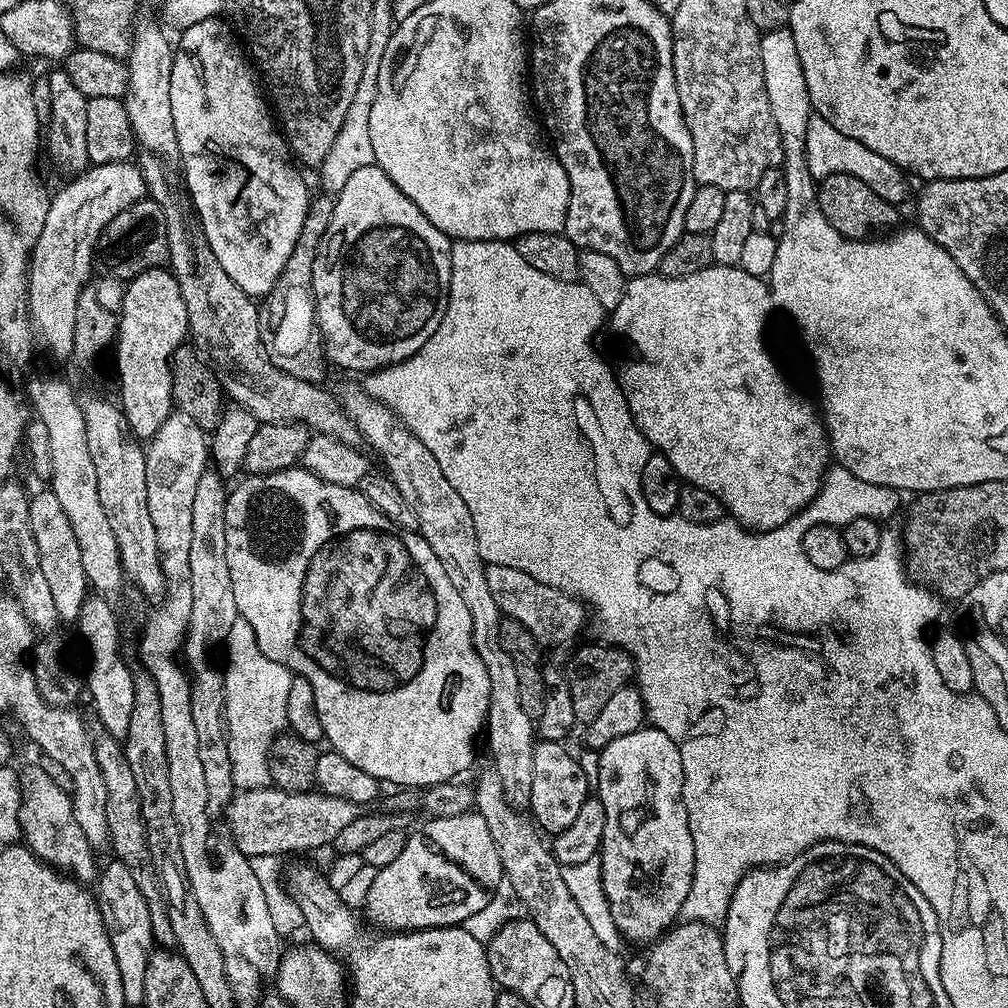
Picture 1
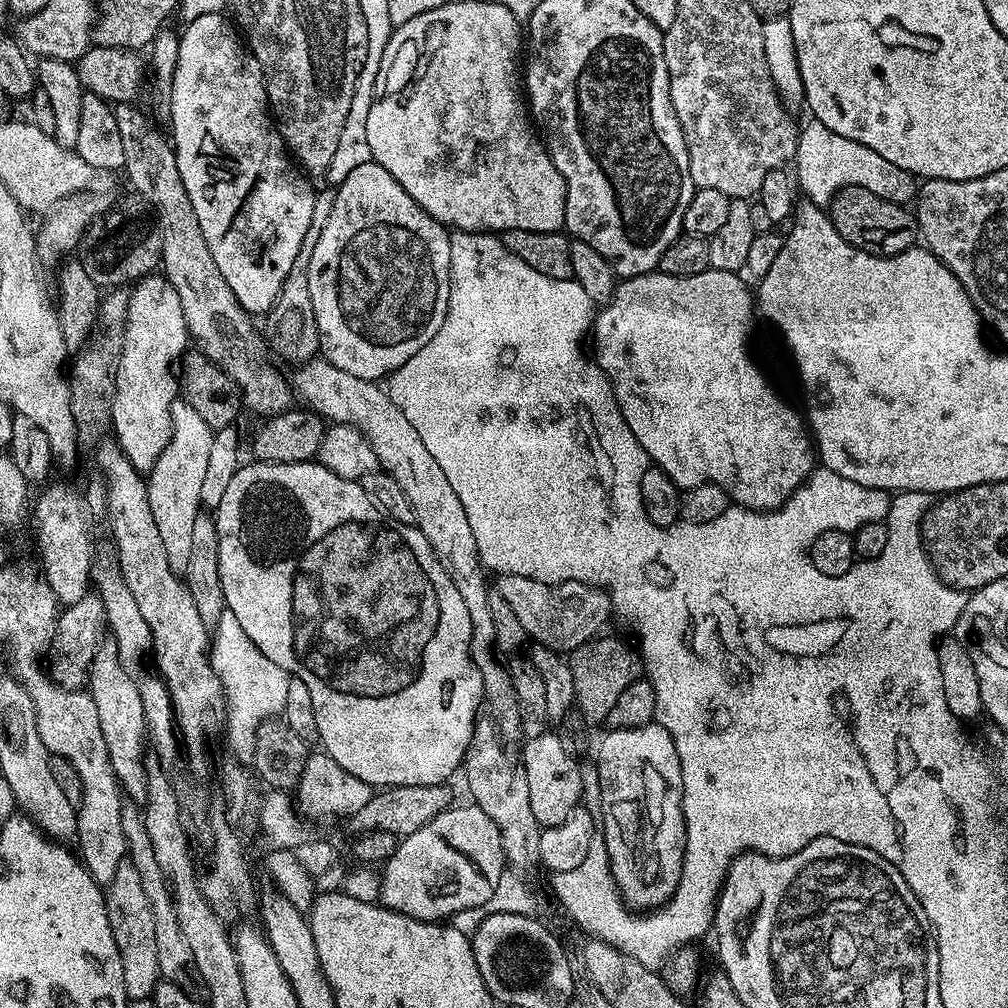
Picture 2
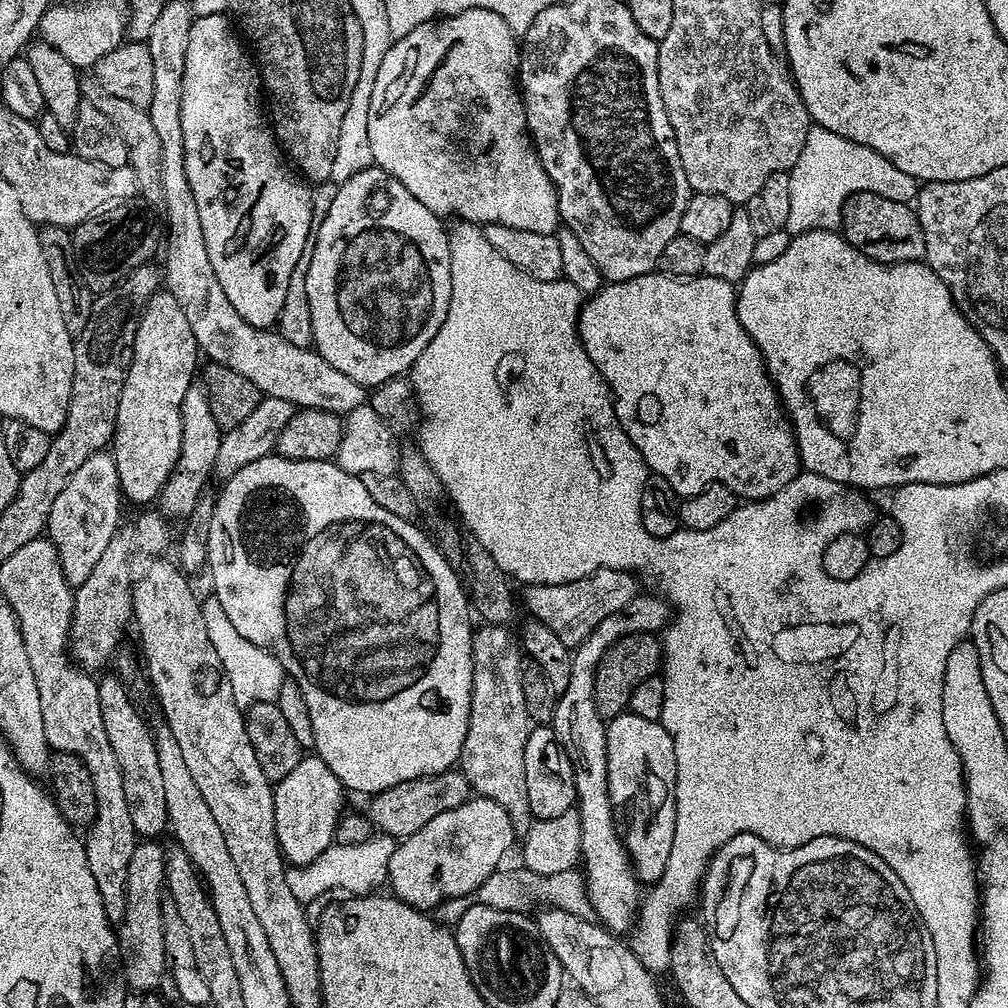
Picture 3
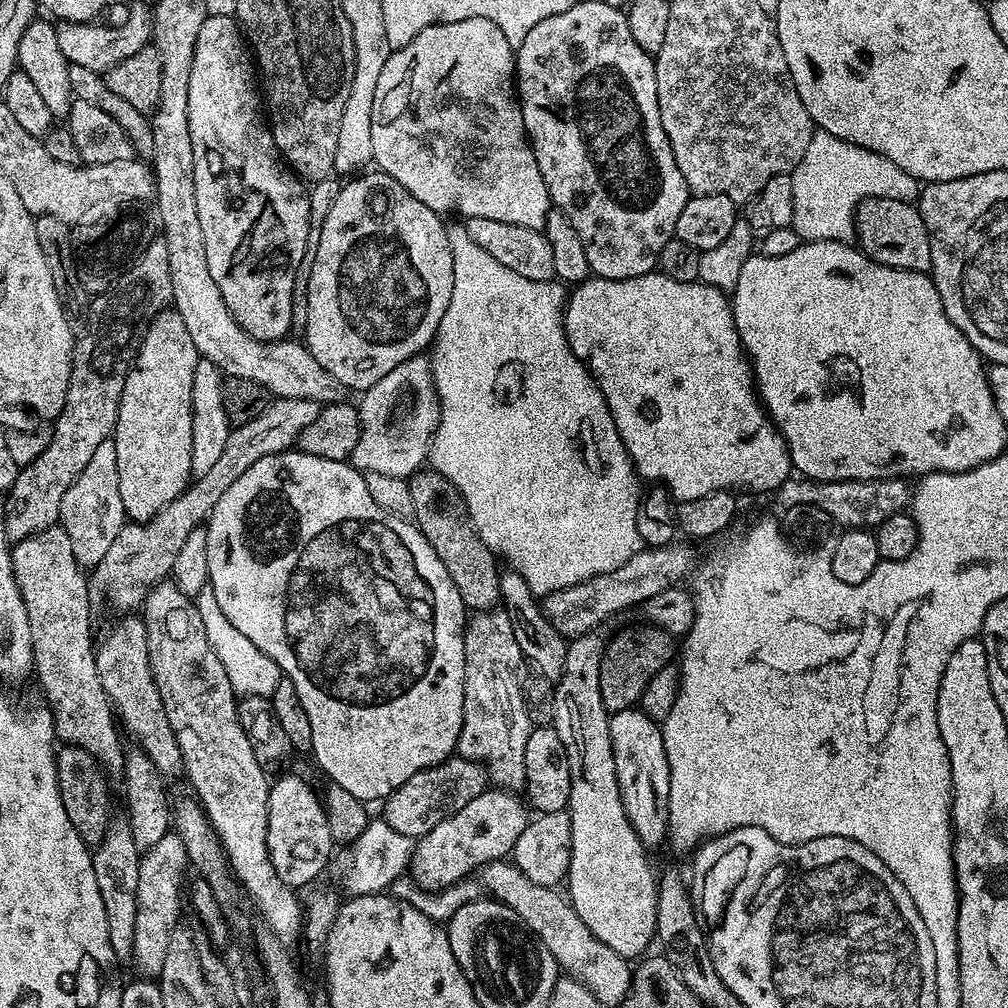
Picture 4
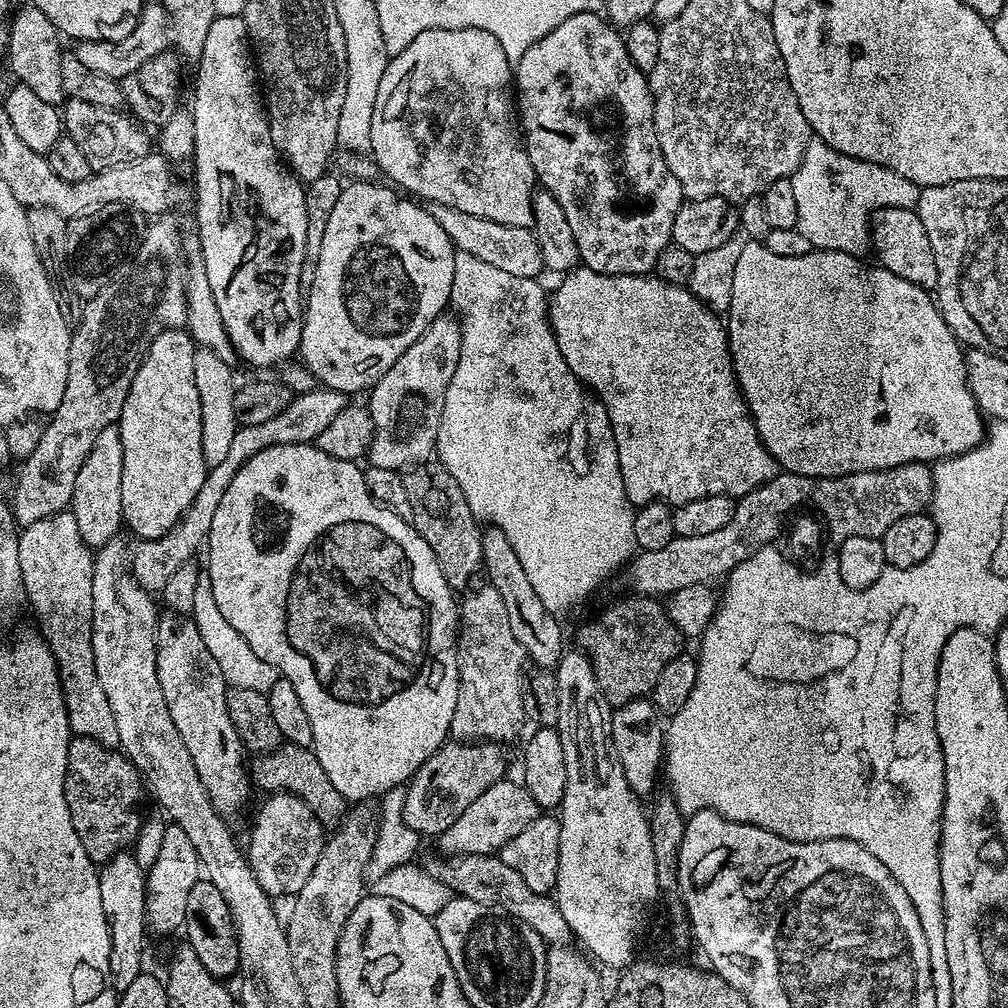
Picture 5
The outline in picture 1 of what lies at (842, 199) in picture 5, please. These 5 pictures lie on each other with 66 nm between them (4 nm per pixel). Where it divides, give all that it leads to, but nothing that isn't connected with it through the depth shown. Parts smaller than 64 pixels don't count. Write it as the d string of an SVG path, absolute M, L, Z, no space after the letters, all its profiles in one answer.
M813 114L810 122L806 122L806 166L810 170L812 179L819 182L834 174L850 174L862 182L866 182L886 202L897 206L903 205L908 196L909 177L894 162L886 162L882 154L874 154L862 142L854 142L854 138L846 138L842 130L834 130L826 118Z

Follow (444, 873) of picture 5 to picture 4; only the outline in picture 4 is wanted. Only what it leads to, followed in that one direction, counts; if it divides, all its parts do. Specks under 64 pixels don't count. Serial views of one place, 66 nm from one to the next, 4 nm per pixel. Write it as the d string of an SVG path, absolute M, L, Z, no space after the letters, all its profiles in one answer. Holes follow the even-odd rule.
M507 859L485 864L478 872L479 887L491 899L507 906L550 950L557 965L574 980L580 980L605 1006L619 1005L632 985L633 969L625 957L614 954L610 946L598 942L594 934L580 918L563 895L556 888L538 886L522 874L516 865ZM488 891L488 892L486 892ZM629 964L629 968L628 968Z

